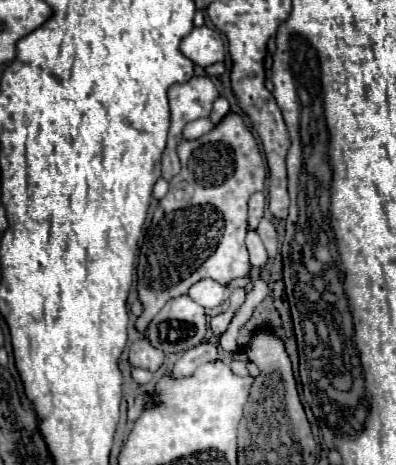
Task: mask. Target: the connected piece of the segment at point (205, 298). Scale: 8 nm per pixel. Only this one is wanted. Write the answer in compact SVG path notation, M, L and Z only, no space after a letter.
M201 279L189 289L189 297L205 309L219 307L225 299L225 287L213 279Z

